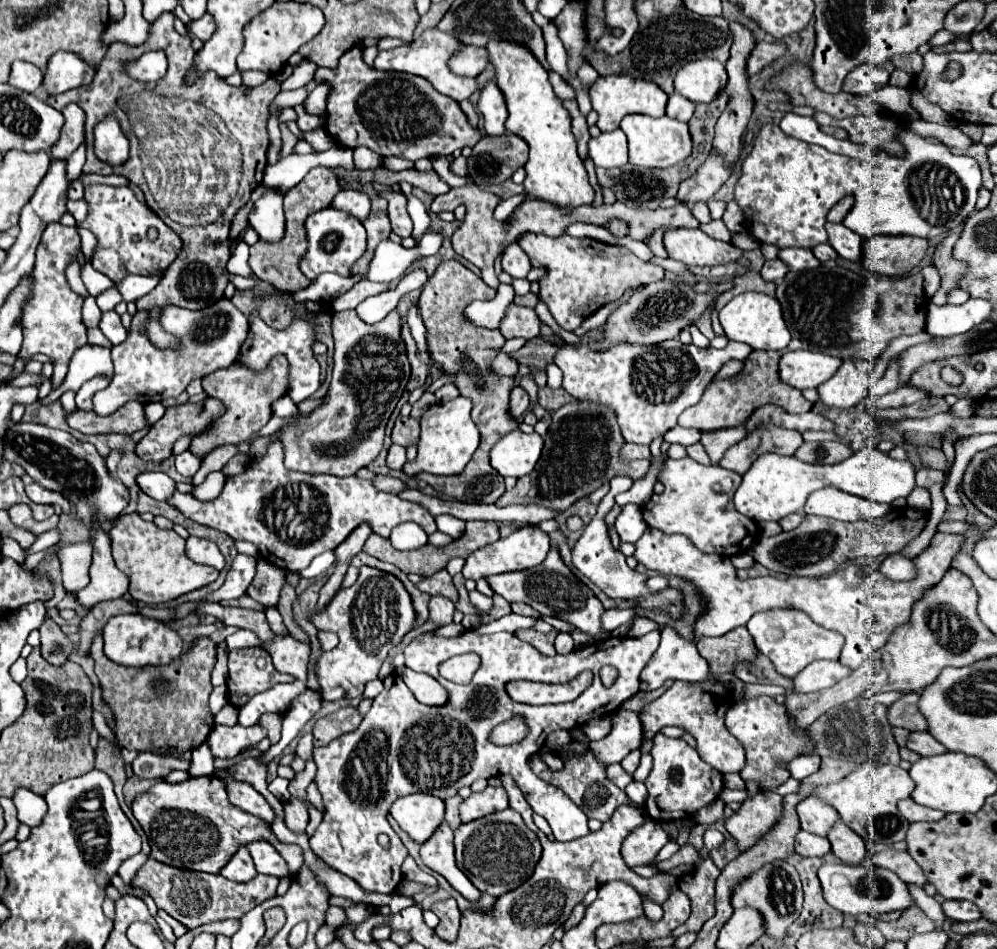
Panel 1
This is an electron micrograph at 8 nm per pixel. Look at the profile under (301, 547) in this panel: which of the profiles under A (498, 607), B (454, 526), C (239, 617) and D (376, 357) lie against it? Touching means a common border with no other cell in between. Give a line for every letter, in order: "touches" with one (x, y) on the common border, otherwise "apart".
A: apart
B: touches (435, 523)
C: apart
D: touches (296, 470)

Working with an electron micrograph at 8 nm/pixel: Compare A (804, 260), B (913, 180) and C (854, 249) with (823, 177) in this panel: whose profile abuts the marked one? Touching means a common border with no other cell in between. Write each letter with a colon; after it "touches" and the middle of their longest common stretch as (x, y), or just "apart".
A: touches (797, 247)
B: touches (832, 152)
C: touches (826, 232)

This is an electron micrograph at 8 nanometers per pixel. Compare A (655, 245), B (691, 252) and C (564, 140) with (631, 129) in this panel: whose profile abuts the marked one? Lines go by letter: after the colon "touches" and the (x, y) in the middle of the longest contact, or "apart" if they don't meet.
A: apart
B: apart
C: apart

